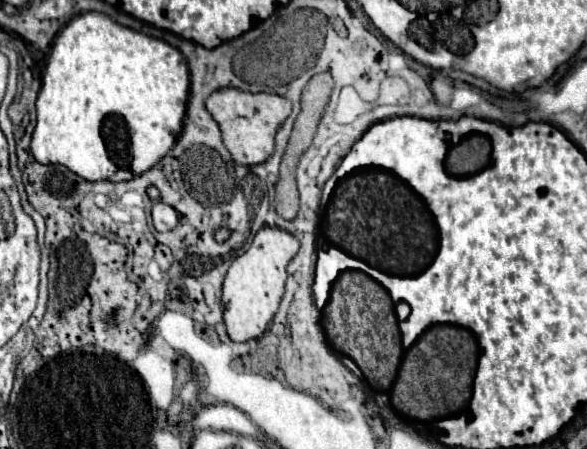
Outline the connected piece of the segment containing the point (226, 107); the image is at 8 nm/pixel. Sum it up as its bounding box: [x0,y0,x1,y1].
[206,89,292,165]

